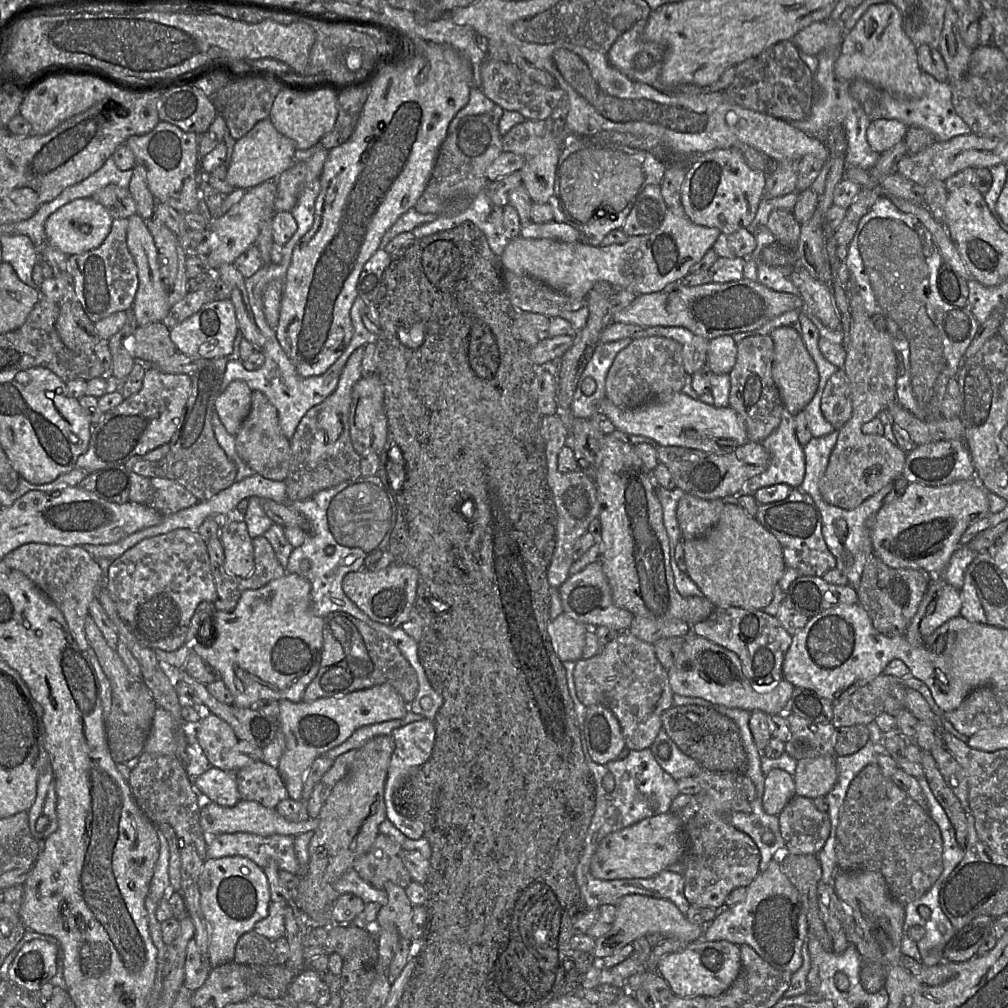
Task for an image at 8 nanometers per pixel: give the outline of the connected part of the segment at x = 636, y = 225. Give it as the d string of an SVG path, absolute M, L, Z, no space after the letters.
M648 185L636 197L621 229L629 237L650 234L661 225L667 209L660 185Z

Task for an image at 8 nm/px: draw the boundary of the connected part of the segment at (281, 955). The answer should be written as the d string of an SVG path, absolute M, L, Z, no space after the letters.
M252 930L239 938L234 962L248 965L285 965L288 958L289 943L285 937L269 940Z

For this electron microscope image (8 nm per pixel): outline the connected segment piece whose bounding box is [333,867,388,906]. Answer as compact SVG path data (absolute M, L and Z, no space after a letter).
M352 867L347 870L333 885L338 894L354 894L365 904L378 903L384 906L388 902L388 895L384 889L376 889L364 881Z

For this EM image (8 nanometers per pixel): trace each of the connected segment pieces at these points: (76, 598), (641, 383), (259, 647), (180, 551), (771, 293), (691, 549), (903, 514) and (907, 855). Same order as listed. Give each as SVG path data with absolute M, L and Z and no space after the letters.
M28 543L19 546L4 556L2 559L11 570L22 572L28 577L63 614L69 630L78 647L86 651L90 648L85 634L85 620L88 607L93 599L97 599L99 590L104 586L104 574L96 560L81 546L49 545L42 543Z
M657 336L636 338L616 355L605 379L605 398L620 408L637 408L680 392L685 377L680 343Z
M286 572L261 588L245 590L233 611L215 609L201 634L199 627L191 651L219 673L236 707L252 708L263 700L303 702L305 688L318 673L323 645L324 619L311 612L310 590L305 577Z
M175 529L138 542L112 561L105 587L119 616L137 641L151 650L166 652L175 651L186 644L186 634L198 604L204 601L214 603L217 598L206 542L197 531L190 529Z
M746 278L725 283L712 281L697 286L673 282L658 292L637 295L629 306L613 315L612 322L649 327L683 327L712 340L723 335L755 330L787 311L800 310L803 305L799 294L778 292Z
M735 503L725 504L718 522L706 534L684 539L684 559L687 575L715 608L763 610L787 569L777 538Z
M976 478L942 486L911 482L902 494L884 504L874 516L870 530L873 553L889 567L925 570L931 575L931 579L933 576L941 576L951 556L960 546L960 539L965 530L989 514L988 491Z
M877 763L865 766L851 781L840 809L835 853L838 868L845 872L877 871L885 879L892 898L907 904L923 896L943 871L943 842L931 816L891 779L885 778Z

